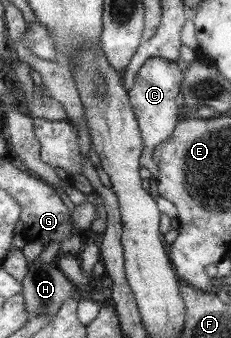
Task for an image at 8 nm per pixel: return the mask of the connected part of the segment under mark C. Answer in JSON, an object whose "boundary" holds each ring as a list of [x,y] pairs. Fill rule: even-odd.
{"boundary":[[[151,57],[136,74],[134,86],[129,91],[132,109],[135,110],[144,138],[144,153],[140,161],[150,170],[152,178],[159,176],[159,165],[154,158],[156,147],[172,136],[174,127],[178,123],[176,97],[180,93],[180,84],[182,84],[182,73],[176,67],[176,63],[161,57]]]}

